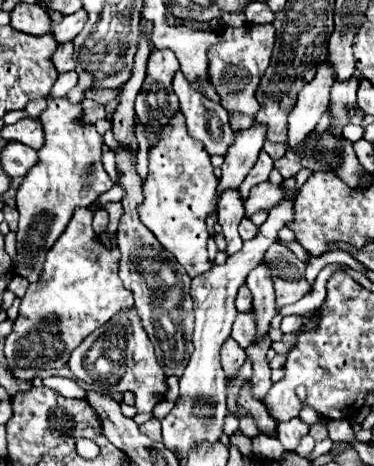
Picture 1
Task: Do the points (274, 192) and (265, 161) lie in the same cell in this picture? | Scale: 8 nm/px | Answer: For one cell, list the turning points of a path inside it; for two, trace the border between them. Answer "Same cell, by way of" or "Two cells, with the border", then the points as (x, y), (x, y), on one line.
Two cells, with the border (243, 202), (246, 202), (248, 200), (252, 187), (255, 187), (260, 183), (268, 181)

